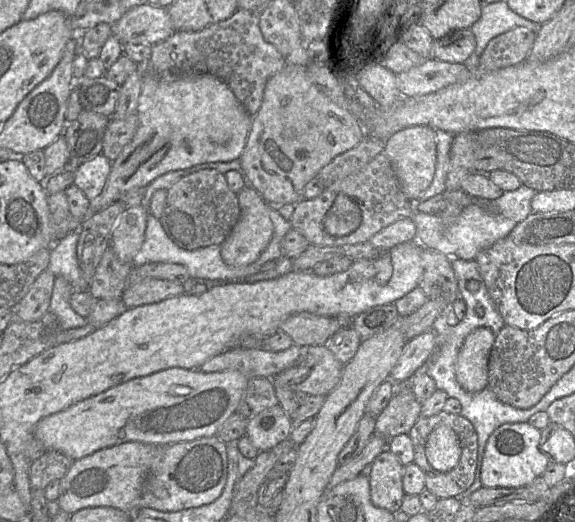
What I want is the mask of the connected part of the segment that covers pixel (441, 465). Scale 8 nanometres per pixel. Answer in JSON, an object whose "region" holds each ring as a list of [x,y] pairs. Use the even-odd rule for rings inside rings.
{"region":[[[447,425],[434,428],[428,436],[425,454],[431,467],[438,472],[449,472],[455,468],[461,456],[455,431]]]}

